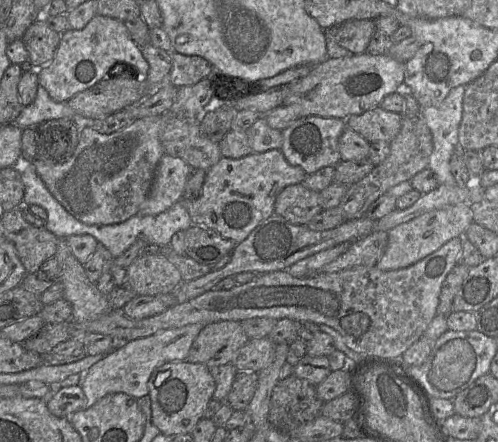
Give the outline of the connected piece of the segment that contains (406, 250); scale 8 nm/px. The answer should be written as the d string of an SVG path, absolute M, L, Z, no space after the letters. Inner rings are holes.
M470 202L449 205L424 213L388 232L387 248L375 266L383 271L406 268L435 252L452 238L464 236L472 223L473 212Z

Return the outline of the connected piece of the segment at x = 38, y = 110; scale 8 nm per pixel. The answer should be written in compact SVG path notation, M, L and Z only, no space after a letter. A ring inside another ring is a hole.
M38 86L35 100L22 108L13 125L20 129L35 128L42 122L52 119L72 119L76 123L87 125L88 120L78 116L67 102L56 102L42 86Z

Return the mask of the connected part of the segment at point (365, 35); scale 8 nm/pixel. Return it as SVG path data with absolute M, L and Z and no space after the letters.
M352 19L324 29L326 36L331 36L340 46L353 54L366 52L375 30L373 19Z

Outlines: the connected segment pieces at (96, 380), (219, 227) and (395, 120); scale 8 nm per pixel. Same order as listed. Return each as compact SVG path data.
M189 324L119 343L82 375L81 387L86 397L84 409L90 408L103 397L114 393L125 393L135 398L148 395L148 381L152 372L165 363L186 360L193 341L206 325Z
M281 149L251 153L239 159L222 156L218 163L207 170L200 196L193 201L187 201L187 208L194 225L211 228L238 244L244 241L256 226L274 214L276 197L285 187L303 183L307 176L303 168L293 166L286 160Z
M377 106L361 114L349 116L347 128L359 133L370 143L385 141L390 143L399 133L403 115Z

